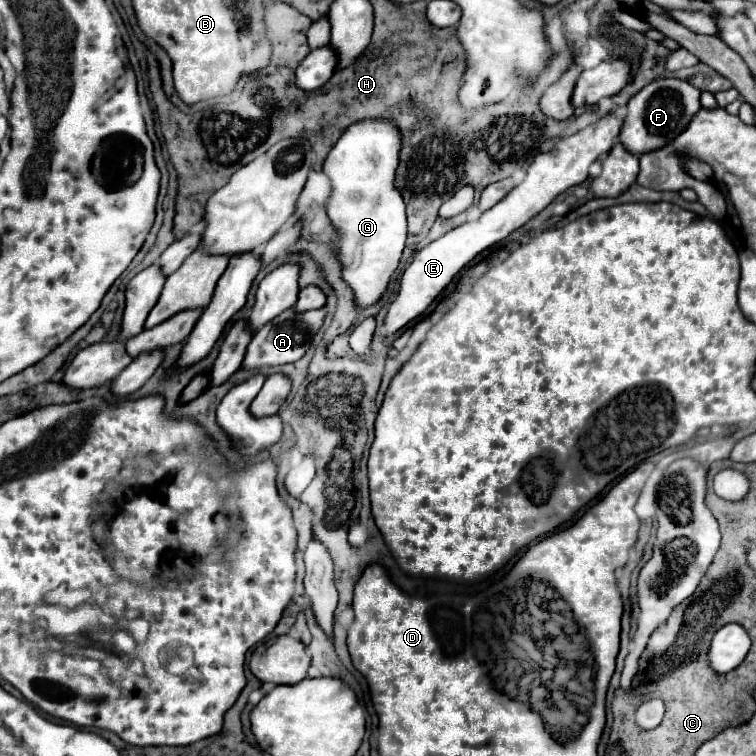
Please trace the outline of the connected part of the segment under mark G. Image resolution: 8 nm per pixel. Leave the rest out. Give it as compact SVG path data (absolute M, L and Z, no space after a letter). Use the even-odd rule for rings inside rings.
M365 119L351 125L329 151L323 173L331 181L331 195L325 203L325 211L333 223L337 233L335 251L337 259L343 265L341 279L353 291L353 303L357 309L367 309L375 305L387 291L391 275L395 273L407 237L407 217L405 217L405 203L395 189L395 169L399 165L399 149L401 149L401 135L399 129L391 119Z

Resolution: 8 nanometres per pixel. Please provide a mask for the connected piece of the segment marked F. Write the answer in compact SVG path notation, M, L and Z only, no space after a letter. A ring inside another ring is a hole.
M655 79L645 85L637 95L627 103L627 117L619 135L619 141L635 155L659 149L673 141L699 111L699 95L693 85L683 79Z

